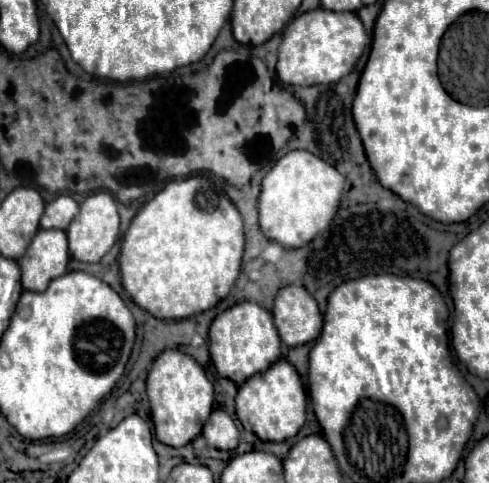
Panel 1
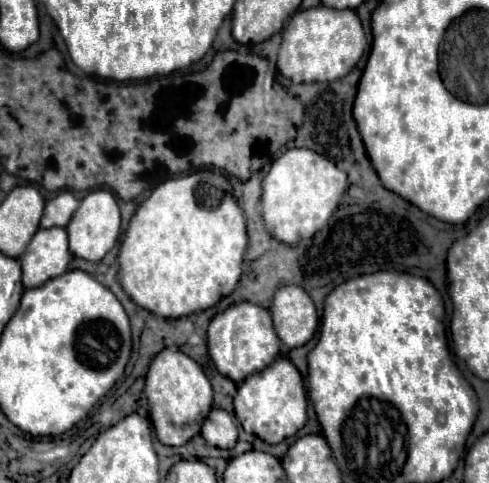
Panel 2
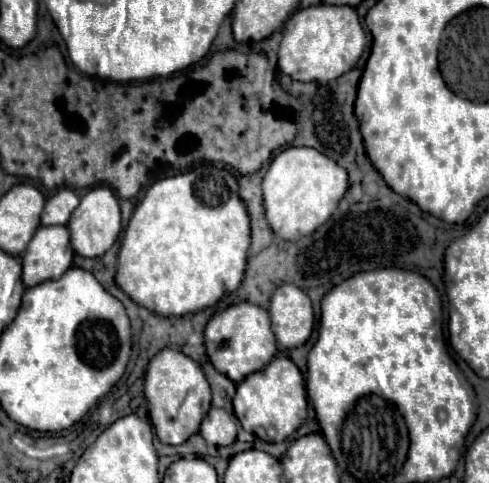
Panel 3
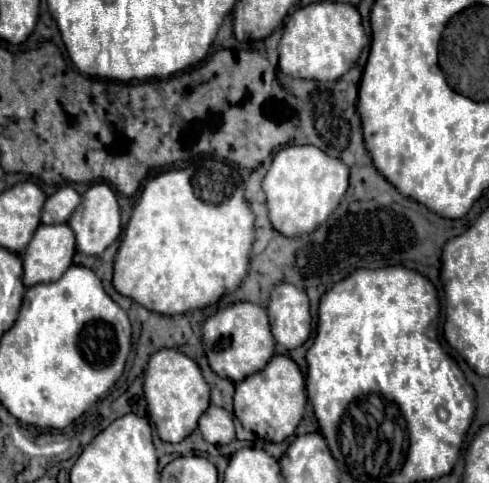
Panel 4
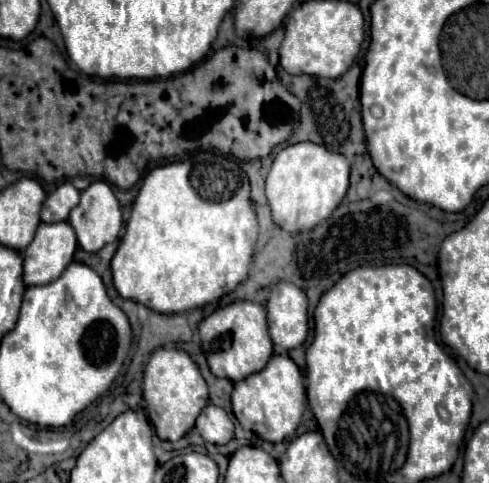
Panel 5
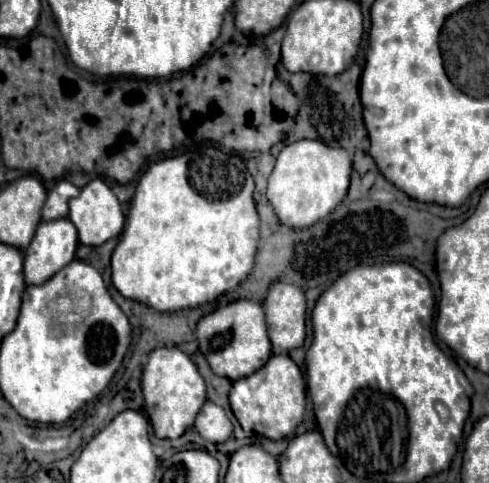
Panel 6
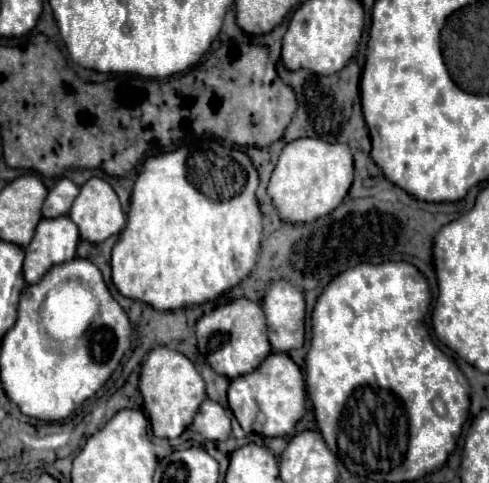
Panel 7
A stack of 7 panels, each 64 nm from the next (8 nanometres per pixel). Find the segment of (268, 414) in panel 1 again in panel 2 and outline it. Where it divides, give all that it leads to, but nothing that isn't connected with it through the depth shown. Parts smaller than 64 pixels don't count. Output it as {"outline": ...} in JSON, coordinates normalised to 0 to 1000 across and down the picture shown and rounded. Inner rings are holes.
{"outline":[[[564,741],[540,770],[507,778],[487,795],[487,816],[479,820],[479,853],[495,886],[524,899],[548,919],[569,919],[589,903],[601,903],[626,878],[626,807],[609,762],[589,741]]]}

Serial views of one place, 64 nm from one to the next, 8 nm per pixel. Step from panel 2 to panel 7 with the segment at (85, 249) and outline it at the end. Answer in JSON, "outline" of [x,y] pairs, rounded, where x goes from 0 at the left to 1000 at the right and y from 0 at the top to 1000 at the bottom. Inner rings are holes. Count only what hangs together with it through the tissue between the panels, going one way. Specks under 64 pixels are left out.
{"outline":[[[200,364],[184,369],[164,389],[139,447],[180,501],[213,501],[229,484],[241,484],[258,460],[233,389]]]}

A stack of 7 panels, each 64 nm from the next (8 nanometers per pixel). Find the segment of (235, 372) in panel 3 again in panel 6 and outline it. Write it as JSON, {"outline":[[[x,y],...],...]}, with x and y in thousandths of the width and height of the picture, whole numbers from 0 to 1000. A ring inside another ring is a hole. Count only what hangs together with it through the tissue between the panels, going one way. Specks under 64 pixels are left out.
{"outline":[[[483,621],[421,650],[405,667],[401,700],[409,712],[409,729],[421,737],[429,762],[446,778],[458,778],[470,787],[511,778],[515,770],[536,762],[556,733],[556,716],[544,687],[540,642],[528,625],[515,625],[515,621]]]}

